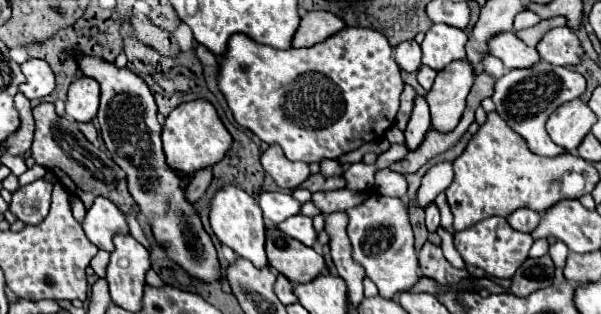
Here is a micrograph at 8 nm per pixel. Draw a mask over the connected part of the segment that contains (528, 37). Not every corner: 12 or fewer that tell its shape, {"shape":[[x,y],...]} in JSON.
{"shape":[[563,17],[541,21],[525,31],[515,31],[519,39],[537,47],[547,31],[567,25]]}

